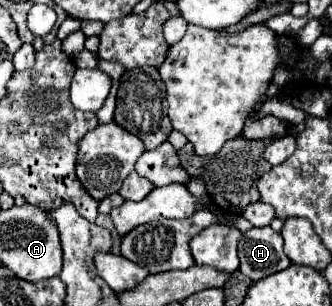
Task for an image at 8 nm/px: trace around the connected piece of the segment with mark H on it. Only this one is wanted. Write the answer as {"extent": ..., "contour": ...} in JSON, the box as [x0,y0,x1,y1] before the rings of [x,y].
{"extent":[238,226,292,282],"contour":[[[270,226],[252,228],[244,232],[238,244],[238,258],[238,270],[254,282],[274,272],[280,272],[292,264],[282,250],[282,236]]]}

